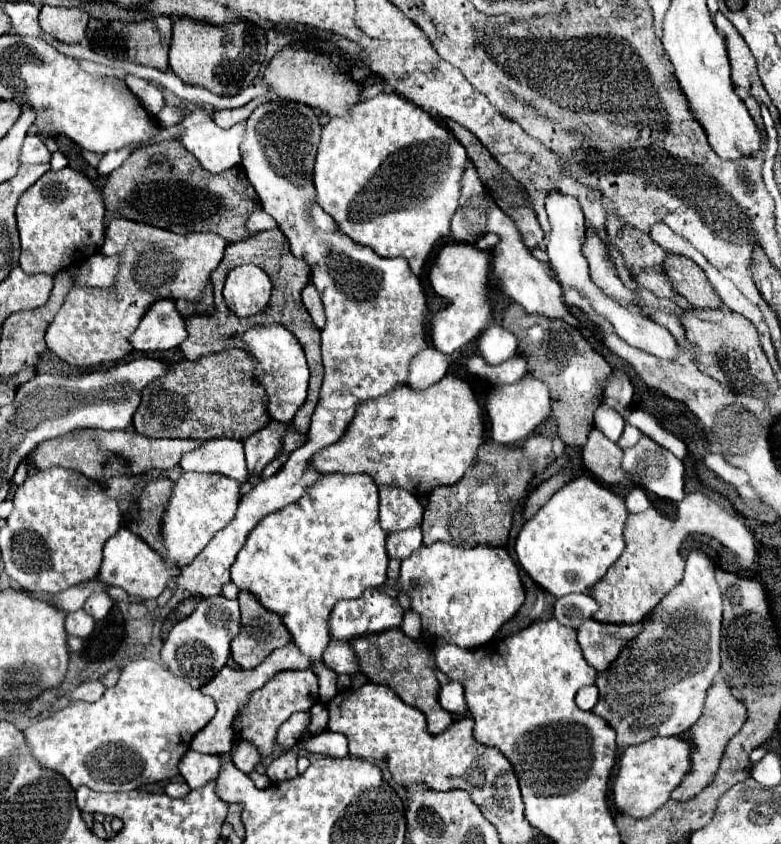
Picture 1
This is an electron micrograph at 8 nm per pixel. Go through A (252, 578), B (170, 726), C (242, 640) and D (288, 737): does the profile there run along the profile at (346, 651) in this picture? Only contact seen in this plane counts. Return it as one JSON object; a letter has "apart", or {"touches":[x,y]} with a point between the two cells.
{"A":{"touches":[325,663]},"B":"apart","C":"apart","D":"apart"}

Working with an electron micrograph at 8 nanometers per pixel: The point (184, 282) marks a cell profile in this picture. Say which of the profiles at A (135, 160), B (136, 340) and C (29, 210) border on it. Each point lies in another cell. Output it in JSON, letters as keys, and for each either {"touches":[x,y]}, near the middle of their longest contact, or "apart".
{"A":{"touches":[167,229]},"B":{"touches":[143,315]},"C":{"touches":[104,239]}}

